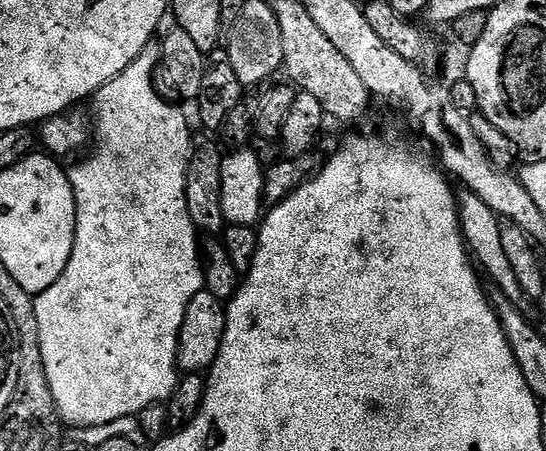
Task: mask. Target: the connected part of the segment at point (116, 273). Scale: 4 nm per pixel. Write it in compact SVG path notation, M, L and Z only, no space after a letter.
M152 44L143 49L136 56L133 64L125 68L113 80L109 80L97 93L93 95L95 102L95 118L93 114L93 146L95 151L74 171L70 171L71 187L75 193L77 204L77 232L75 233L75 247L69 264L65 264L65 272L57 276L57 280L45 292L35 298L37 312L37 328L39 329L39 343L41 356L45 360L45 376L49 376L49 388L53 392L53 400L59 409L60 419L68 427L96 426L109 424L109 420L121 420L121 416L139 416L142 410L150 406L166 403L181 374L177 369L177 352L179 351L179 333L181 324L185 320L185 312L189 308L189 300L197 296L197 292L204 290L203 270L200 262L200 239L195 239L197 229L190 219L186 208L185 188L187 187L187 163L191 161L193 133L187 127L187 118L175 106L170 106L161 95L155 91L155 82L151 77L161 62L161 50Z

